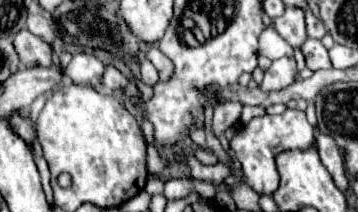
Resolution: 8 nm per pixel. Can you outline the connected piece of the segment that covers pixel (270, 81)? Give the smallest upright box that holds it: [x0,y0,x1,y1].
[260,56,298,92]

